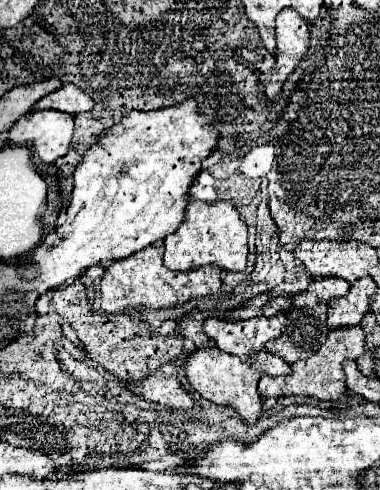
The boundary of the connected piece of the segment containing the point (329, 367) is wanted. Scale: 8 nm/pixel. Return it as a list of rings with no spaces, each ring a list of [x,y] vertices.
[[[360,325],[354,327],[340,327],[332,329],[326,337],[326,343],[308,359],[302,359],[298,363],[292,363],[292,373],[286,377],[270,377],[262,375],[258,383],[258,391],[262,397],[284,397],[284,395],[306,395],[314,399],[342,399],[348,395],[346,383],[344,383],[344,371],[342,371],[342,361],[344,359],[356,359],[364,351],[364,331]]]

